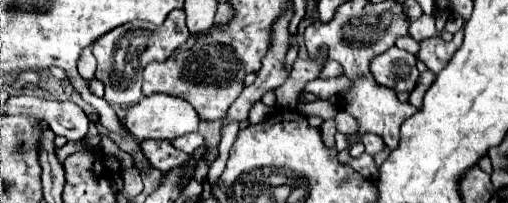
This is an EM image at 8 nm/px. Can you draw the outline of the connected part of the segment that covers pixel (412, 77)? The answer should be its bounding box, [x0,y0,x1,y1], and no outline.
[371,46,419,92]

